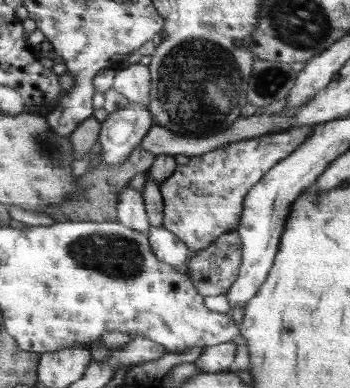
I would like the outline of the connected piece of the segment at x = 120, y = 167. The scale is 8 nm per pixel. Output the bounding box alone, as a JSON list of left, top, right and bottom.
[43,148,157,222]

